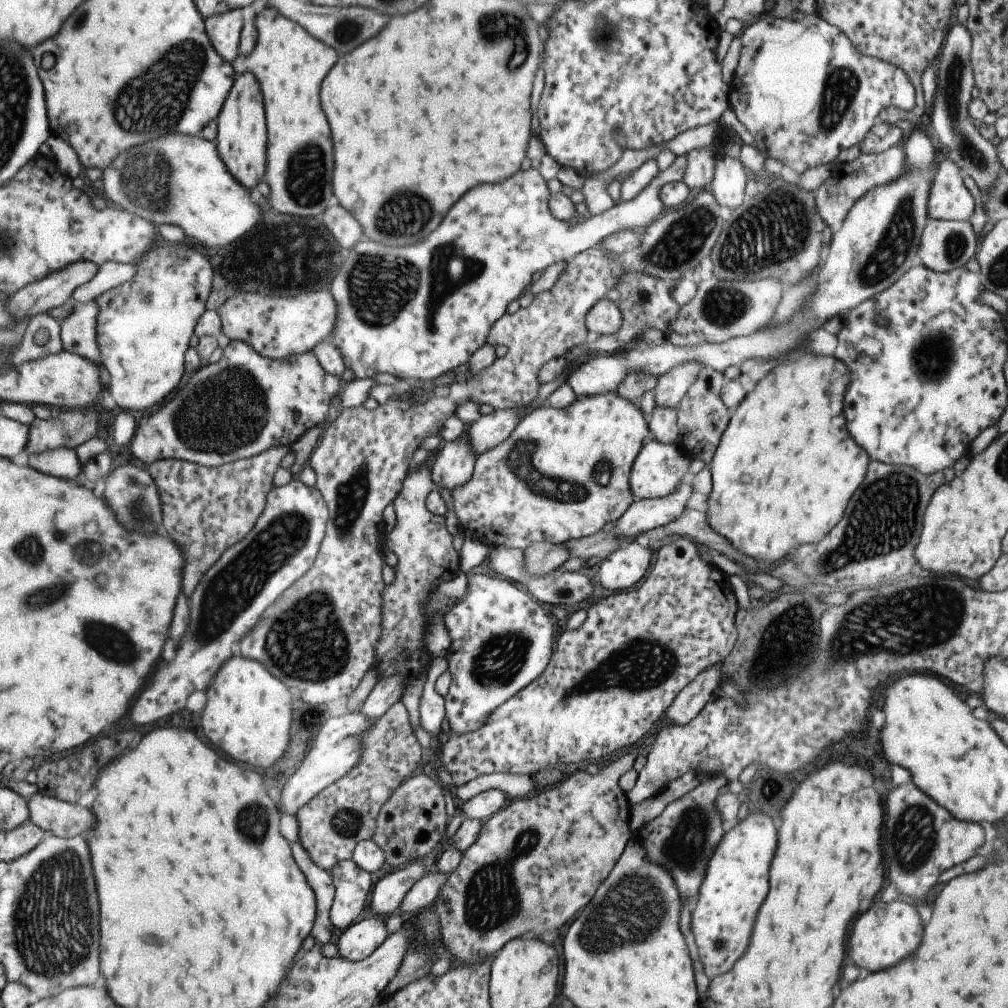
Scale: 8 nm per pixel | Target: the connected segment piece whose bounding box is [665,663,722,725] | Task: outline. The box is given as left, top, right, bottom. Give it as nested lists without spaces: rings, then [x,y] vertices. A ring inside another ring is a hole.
[[[715,663],[704,668],[685,688],[682,688],[666,710],[665,720],[669,718],[671,723],[682,725],[695,718],[707,701],[713,698],[720,680],[721,665]]]

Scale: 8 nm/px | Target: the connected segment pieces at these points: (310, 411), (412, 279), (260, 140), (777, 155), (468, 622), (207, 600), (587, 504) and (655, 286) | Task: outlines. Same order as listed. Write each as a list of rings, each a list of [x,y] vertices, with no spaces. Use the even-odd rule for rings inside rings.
[[[229,341],[213,364],[203,363],[173,398],[150,416],[137,419],[131,454],[141,460],[143,467],[161,459],[181,459],[202,467],[218,467],[245,460],[269,447],[290,447],[306,430],[323,421],[330,398],[341,392],[340,377],[327,374],[311,351],[271,360],[257,354],[247,343]]]
[[[678,155],[673,160],[673,163],[663,171],[654,176],[650,183],[645,185],[645,188],[632,198],[630,201],[613,205],[611,208],[596,215],[587,215],[583,218],[577,218],[573,222],[563,222],[551,216],[548,209],[549,191],[547,190],[546,182],[543,180],[537,169],[530,167],[528,170],[514,172],[510,177],[498,183],[483,183],[477,188],[471,188],[465,196],[461,196],[461,200],[457,200],[457,204],[453,204],[453,208],[449,208],[449,212],[443,216],[441,224],[419,244],[411,244],[405,248],[389,248],[389,246],[381,246],[369,240],[361,240],[357,242],[351,250],[344,251],[342,257],[343,262],[337,270],[337,274],[333,276],[330,282],[329,294],[332,296],[332,301],[337,304],[337,318],[332,324],[331,332],[325,340],[334,346],[341,353],[341,358],[344,368],[349,368],[354,374],[355,379],[373,378],[375,374],[392,374],[399,379],[409,380],[414,385],[420,385],[423,382],[435,378],[447,370],[457,370],[464,366],[467,359],[486,342],[487,334],[492,324],[505,313],[505,307],[511,300],[519,298],[525,291],[528,290],[531,276],[535,272],[543,272],[547,266],[555,264],[555,262],[563,262],[572,259],[576,254],[587,250],[588,248],[597,246],[598,242],[607,235],[614,232],[632,230],[634,227],[641,226],[645,228],[651,221],[655,220],[664,210],[659,198],[658,188],[663,183],[668,183],[675,180],[680,180],[683,176],[686,165],[686,156]]]
[[[239,73],[234,77],[232,87],[215,117],[215,122],[216,135],[213,143],[225,168],[229,168],[229,174],[235,176],[235,180],[243,184],[243,188],[249,188],[249,191],[257,195],[255,186],[263,182],[264,178],[266,136],[261,92],[252,73]]]
[[[795,9],[785,18],[775,18],[768,14],[749,25],[738,37],[741,40],[742,49],[738,64],[728,84],[728,106],[735,114],[739,124],[745,128],[745,132],[753,137],[755,149],[759,150],[765,158],[773,158],[773,160],[781,162],[783,166],[789,166],[791,170],[800,174],[813,166],[821,166],[827,162],[834,163],[835,157],[841,150],[859,145],[867,131],[874,125],[874,119],[877,119],[879,111],[883,107],[895,107],[902,111],[908,111],[914,107],[916,92],[902,69],[881,59],[859,54],[859,51],[837,27],[825,22],[816,12],[807,14]]]
[[[485,568],[470,571],[466,577],[466,592],[443,617],[450,636],[445,657],[451,681],[449,687],[440,691],[449,730],[457,735],[476,731],[501,703],[536,679],[546,667],[553,648],[553,628],[546,606],[529,596],[521,587]]]
[[[291,479],[287,484],[272,488],[264,500],[261,514],[254,525],[238,543],[226,548],[203,574],[199,586],[191,592],[189,598],[189,620],[183,636],[175,648],[175,656],[171,660],[159,660],[155,668],[155,676],[149,676],[145,688],[137,694],[135,702],[129,708],[129,720],[137,726],[153,724],[161,718],[167,718],[185,706],[185,696],[195,690],[205,690],[211,676],[215,674],[221,662],[237,653],[236,644],[241,636],[259,620],[259,616],[267,611],[268,606],[292,582],[295,582],[313,564],[324,535],[328,510],[321,493],[314,486],[307,486],[299,479]]]
[[[609,391],[595,396],[578,396],[569,406],[562,409],[553,409],[549,406],[540,407],[529,414],[523,415],[513,427],[511,434],[495,448],[488,450],[474,460],[474,468],[470,479],[459,488],[451,492],[453,498],[453,510],[461,525],[461,536],[464,539],[474,539],[484,542],[487,546],[505,545],[515,549],[525,550],[531,543],[545,541],[554,545],[561,545],[571,539],[578,539],[595,534],[600,528],[609,522],[615,522],[632,503],[629,488],[629,473],[631,465],[643,446],[649,439],[648,424],[643,419],[643,414],[638,404],[627,400],[617,394],[617,391]]]
[[[622,273],[616,279],[614,287],[619,292],[619,300],[617,306],[620,312],[619,328],[610,335],[599,335],[594,342],[579,344],[568,350],[563,359],[565,363],[578,358],[588,351],[598,351],[601,354],[617,353],[621,348],[629,346],[635,338],[637,338],[645,329],[657,329],[666,333],[668,328],[675,320],[678,304],[672,299],[671,284],[666,284],[661,279],[644,275],[641,273]]]

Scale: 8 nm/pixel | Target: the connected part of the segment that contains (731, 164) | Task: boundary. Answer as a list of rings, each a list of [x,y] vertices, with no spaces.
[[[721,155],[714,160],[709,190],[725,212],[739,206],[744,199],[743,189],[747,180],[744,169],[738,158]]]

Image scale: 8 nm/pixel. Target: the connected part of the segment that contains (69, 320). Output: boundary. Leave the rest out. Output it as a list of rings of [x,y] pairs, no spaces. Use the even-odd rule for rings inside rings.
[[[93,301],[74,303],[60,324],[62,350],[87,357],[100,370],[100,350],[96,343],[96,304]]]

